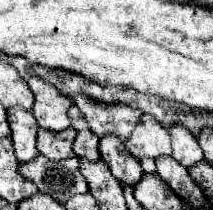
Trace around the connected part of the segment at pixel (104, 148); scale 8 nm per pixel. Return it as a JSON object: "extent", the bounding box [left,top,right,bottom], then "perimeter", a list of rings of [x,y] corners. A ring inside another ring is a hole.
{"extent":[98,136,142,186],"perimeter":[[[102,136],[98,142],[98,150],[102,160],[114,174],[114,178],[118,178],[122,184],[132,186],[142,178],[142,166],[138,158],[134,158],[128,150],[124,150],[122,142],[124,140],[118,136]]]}

